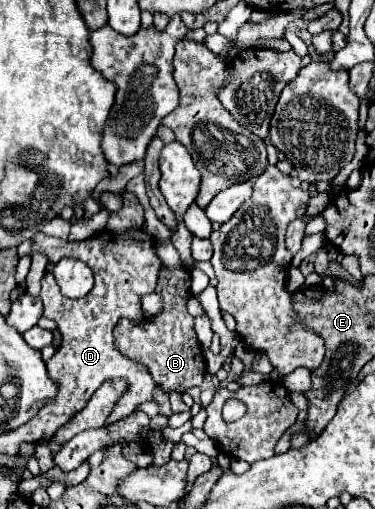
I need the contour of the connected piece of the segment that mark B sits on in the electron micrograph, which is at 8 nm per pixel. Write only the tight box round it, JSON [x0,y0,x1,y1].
[115,266,205,394]

